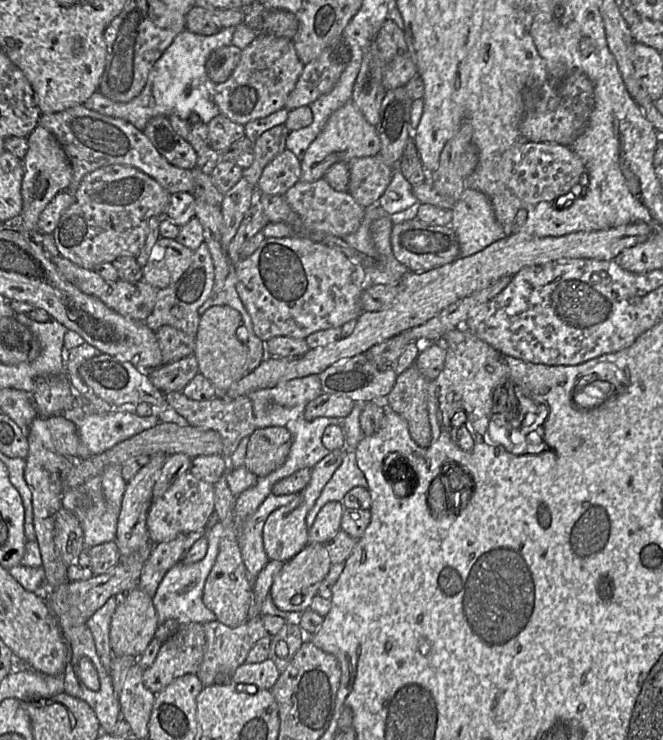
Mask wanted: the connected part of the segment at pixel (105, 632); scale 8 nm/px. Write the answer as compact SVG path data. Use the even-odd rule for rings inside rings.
M112 596L86 622L92 633L96 652L103 666L110 671L113 654L110 647L110 624L121 596Z

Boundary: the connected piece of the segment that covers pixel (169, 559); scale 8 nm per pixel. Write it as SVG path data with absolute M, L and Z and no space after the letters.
M180 534L169 542L153 546L138 581L138 587L151 598L155 595L167 571L181 561L186 535Z

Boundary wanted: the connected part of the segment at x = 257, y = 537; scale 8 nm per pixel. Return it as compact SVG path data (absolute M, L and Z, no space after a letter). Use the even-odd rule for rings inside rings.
M270 493L255 512L240 525L238 544L246 571L253 581L270 562L263 546L262 533L265 521L274 510L289 504L296 495Z

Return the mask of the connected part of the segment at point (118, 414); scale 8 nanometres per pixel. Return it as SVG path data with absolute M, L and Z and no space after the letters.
M135 411L91 412L75 423L80 441L92 455L157 424L156 413L143 417Z

